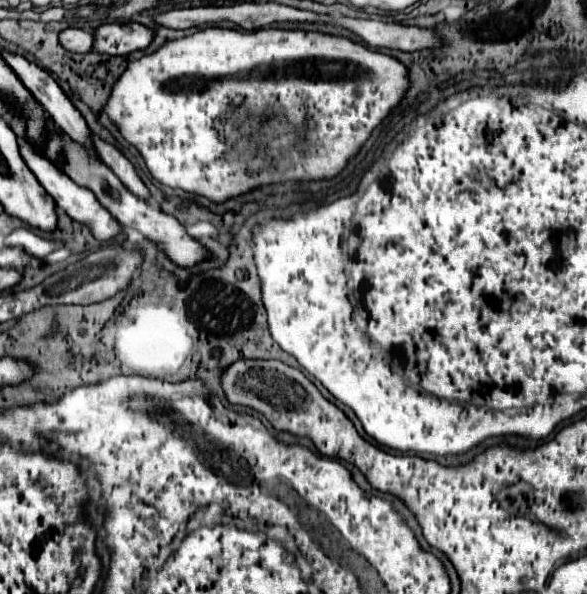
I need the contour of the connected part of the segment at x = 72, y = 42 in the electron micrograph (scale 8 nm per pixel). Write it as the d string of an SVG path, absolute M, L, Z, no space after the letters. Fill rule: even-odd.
M65 29L59 33L59 43L67 49L67 51L75 51L75 53L87 53L93 47L93 35L89 31L83 29Z

